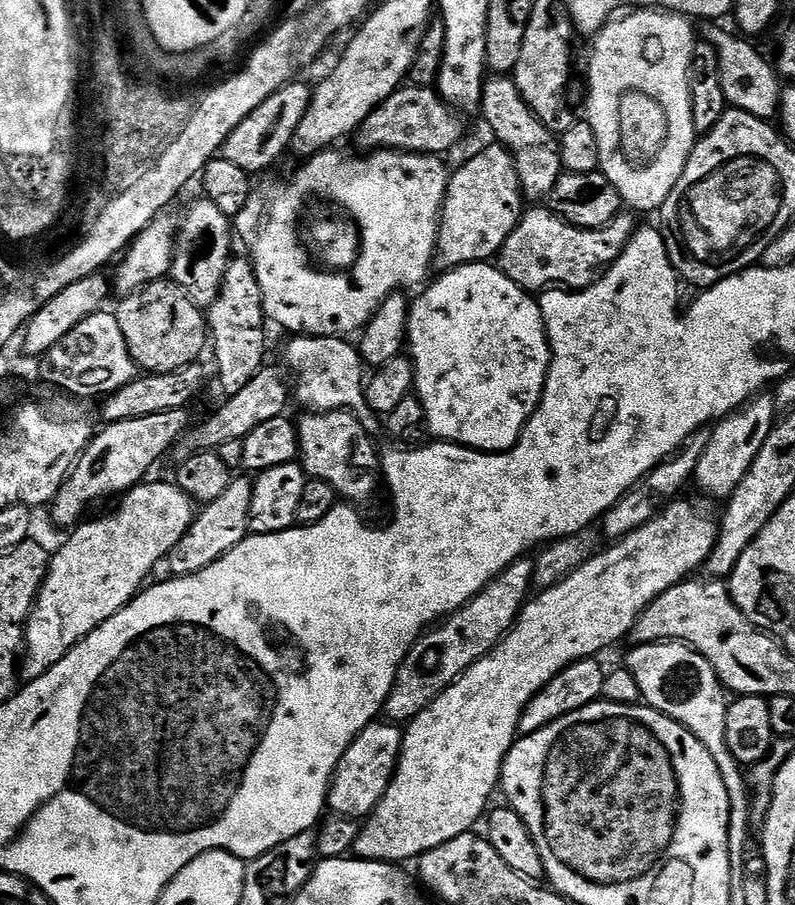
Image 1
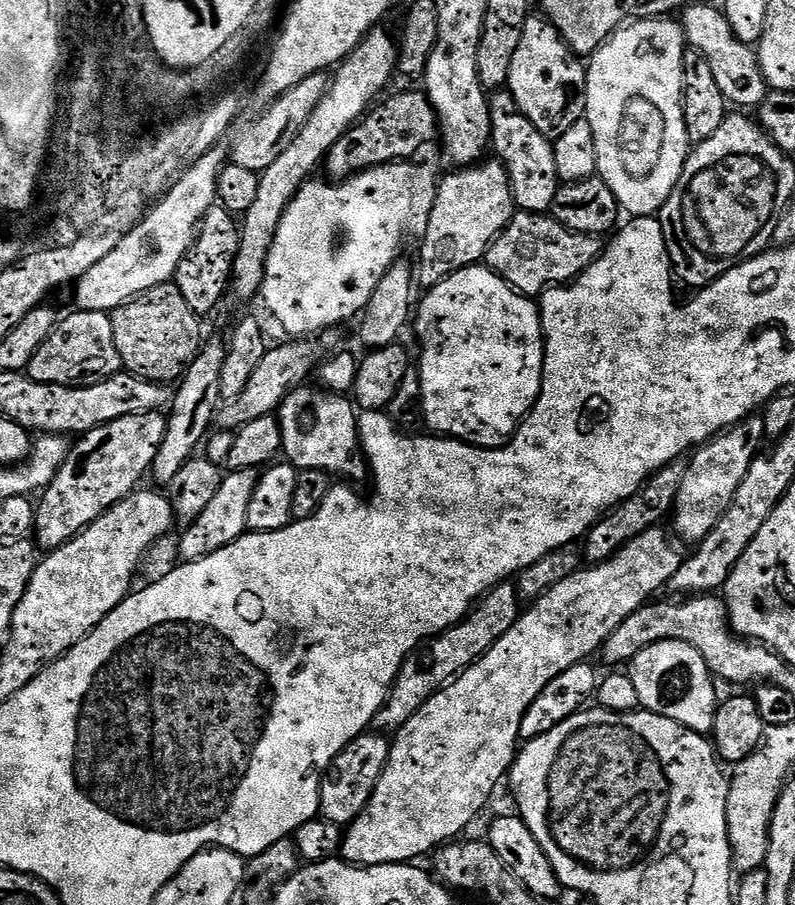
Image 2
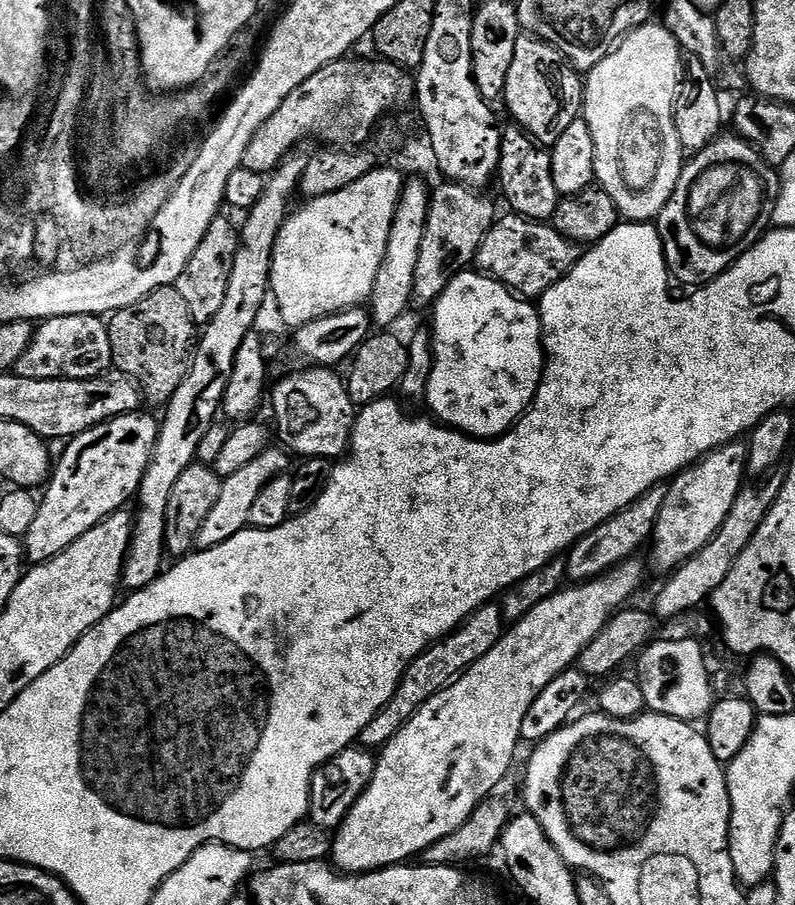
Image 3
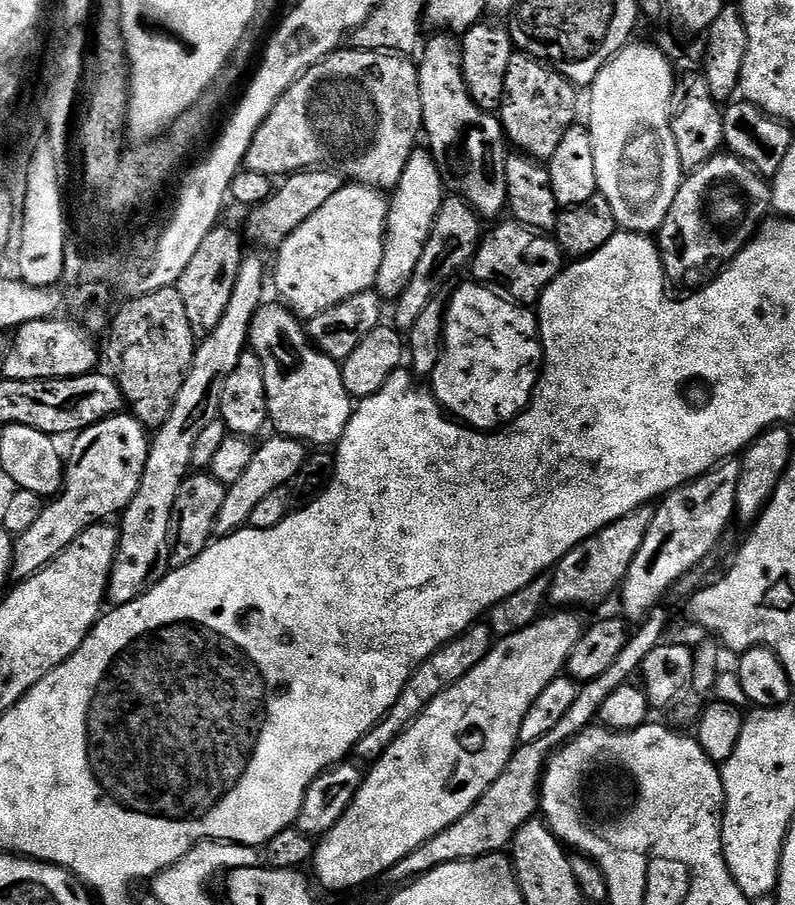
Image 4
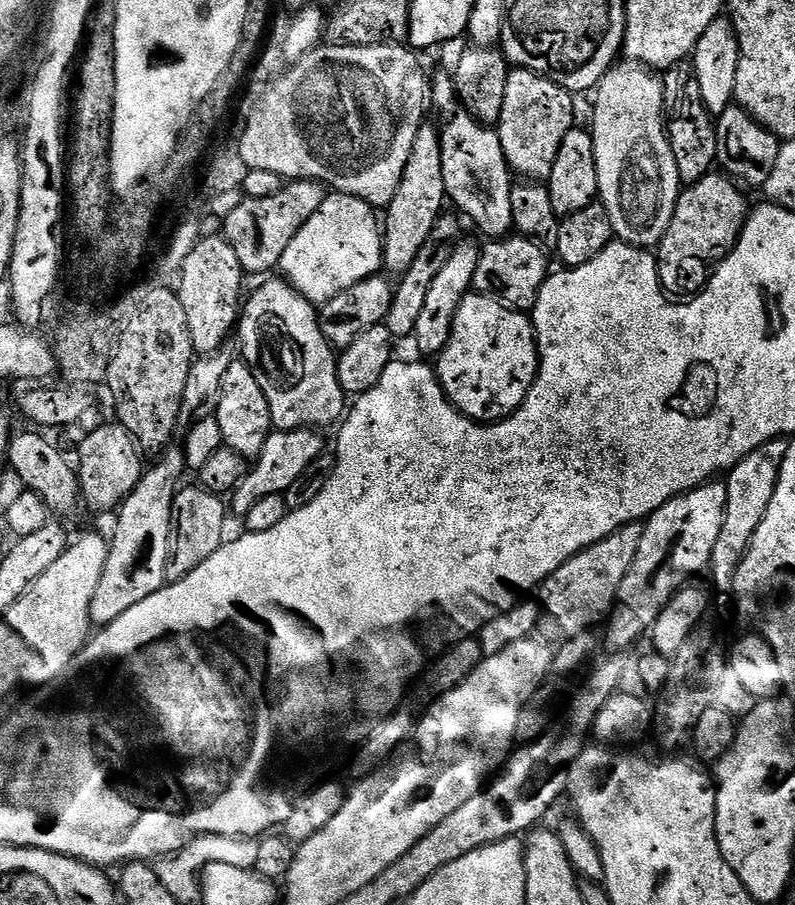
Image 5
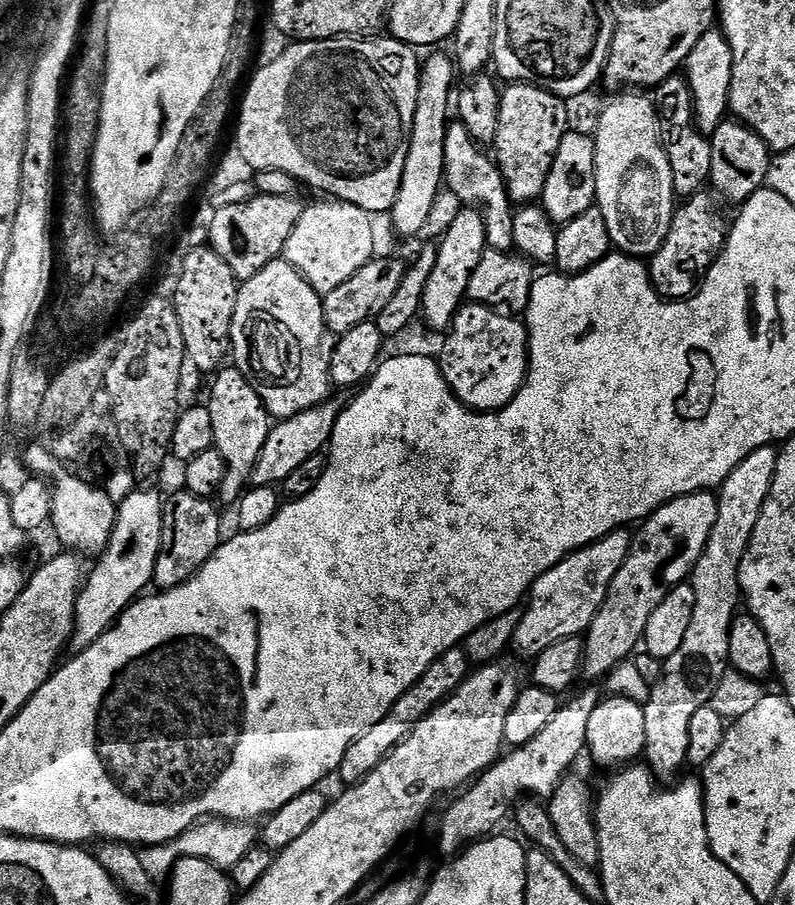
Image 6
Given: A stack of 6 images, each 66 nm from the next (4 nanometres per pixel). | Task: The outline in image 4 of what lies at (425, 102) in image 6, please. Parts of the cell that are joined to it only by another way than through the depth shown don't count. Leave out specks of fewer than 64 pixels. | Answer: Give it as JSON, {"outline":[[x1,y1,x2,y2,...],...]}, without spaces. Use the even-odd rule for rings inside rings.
{"outline":[[427,150,412,152,406,162,406,170,402,170,402,178,398,178,395,188,390,192,382,262,378,266,374,285,381,301,395,302,406,288,406,282,410,282,414,266,418,266,418,258,422,258,422,250,430,238,430,230,434,230,434,218,438,218,438,210,444,199,444,180,432,153]]}

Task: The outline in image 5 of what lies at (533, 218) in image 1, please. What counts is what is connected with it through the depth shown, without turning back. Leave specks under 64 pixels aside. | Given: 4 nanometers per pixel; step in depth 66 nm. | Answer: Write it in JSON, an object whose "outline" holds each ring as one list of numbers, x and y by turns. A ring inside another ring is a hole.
{"outline":[[509,234,503,238,489,239,480,249,472,287,483,296,492,296,518,312,531,313,540,293,540,287,550,275,548,256,549,253,528,236]]}

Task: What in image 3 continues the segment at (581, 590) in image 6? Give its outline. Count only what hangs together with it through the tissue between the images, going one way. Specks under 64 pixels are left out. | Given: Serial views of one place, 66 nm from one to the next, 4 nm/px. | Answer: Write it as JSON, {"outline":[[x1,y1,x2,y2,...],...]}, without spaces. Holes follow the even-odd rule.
{"outline":[[657,486,638,498,629,508,623,508,617,516,602,522,590,534,586,534,566,553,566,576,572,582,597,580,599,576,612,571,624,560,631,560,640,547,647,545,652,538,652,531,658,522,660,512,668,501,667,487]]}

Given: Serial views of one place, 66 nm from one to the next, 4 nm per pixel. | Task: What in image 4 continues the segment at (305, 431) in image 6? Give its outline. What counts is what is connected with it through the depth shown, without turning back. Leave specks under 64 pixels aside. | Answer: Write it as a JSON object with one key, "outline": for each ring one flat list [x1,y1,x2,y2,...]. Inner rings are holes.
{"outline":[[273,435,273,440,268,440,264,445,257,447,250,458,250,466,242,473,238,482,227,485,228,493,222,502,222,508,218,510,218,516,214,525,217,537,228,536,232,532,238,532,248,524,254,506,258,506,258,498,266,498,266,494,281,491,298,474,302,462,310,454,303,440,292,440,288,436]]}

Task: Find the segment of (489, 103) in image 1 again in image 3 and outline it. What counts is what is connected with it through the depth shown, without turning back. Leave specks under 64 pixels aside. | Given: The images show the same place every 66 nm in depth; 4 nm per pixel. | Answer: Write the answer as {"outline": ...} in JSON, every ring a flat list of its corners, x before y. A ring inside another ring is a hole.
{"outline":[[505,127,500,137,498,184,500,180,504,196,512,207,509,209,515,215,524,216,533,222,551,221,562,199,552,169,552,153,545,145,536,143,523,128,511,127]]}

